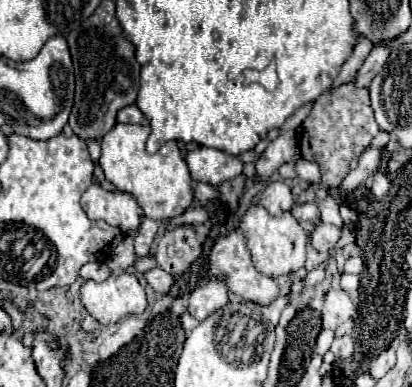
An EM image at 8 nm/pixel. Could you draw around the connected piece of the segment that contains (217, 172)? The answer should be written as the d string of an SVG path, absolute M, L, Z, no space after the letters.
M200 146L192 152L188 152L186 164L188 164L194 180L208 182L214 186L218 186L242 172L242 162L236 156L226 154L222 150L206 148L206 146Z

